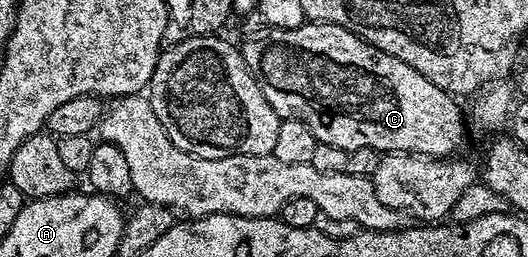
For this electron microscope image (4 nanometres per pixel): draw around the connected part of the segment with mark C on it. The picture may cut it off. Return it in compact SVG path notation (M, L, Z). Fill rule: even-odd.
M304 23L292 29L272 29L264 41L250 48L245 53L247 63L259 78L269 107L281 119L292 117L305 123L318 144L341 147L348 153L357 151L357 147L373 147L381 155L417 153L440 159L458 154L455 152L463 145L465 113L459 110L460 102L437 83L429 83L421 71L413 71L409 63L401 63L401 59L373 47L345 27Z

